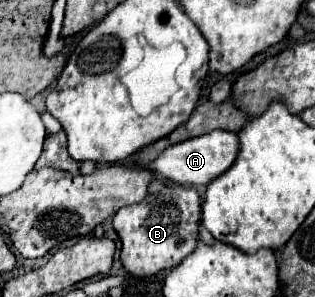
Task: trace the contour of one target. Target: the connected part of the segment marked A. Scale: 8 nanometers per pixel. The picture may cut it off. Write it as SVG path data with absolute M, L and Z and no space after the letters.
M219 129L219 131L211 131L205 135L169 145L155 161L145 165L145 169L149 169L161 181L169 181L169 183L177 183L177 185L207 185L231 167L237 151L239 151L237 135L231 131Z

